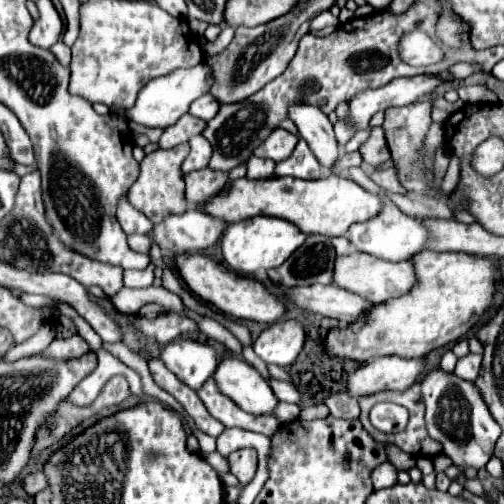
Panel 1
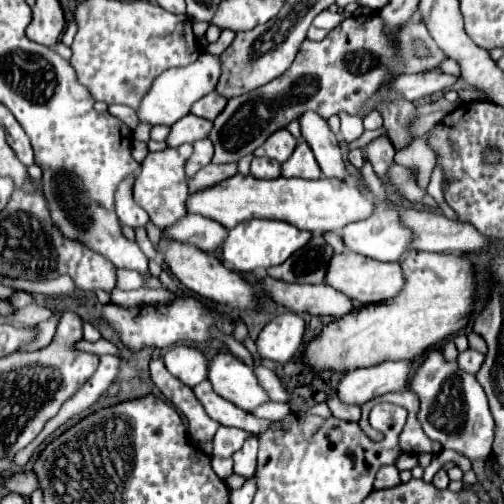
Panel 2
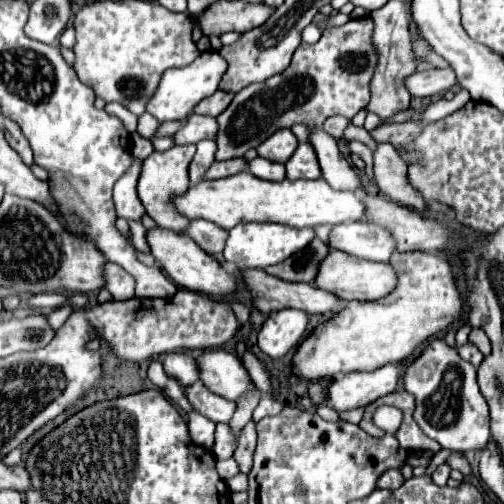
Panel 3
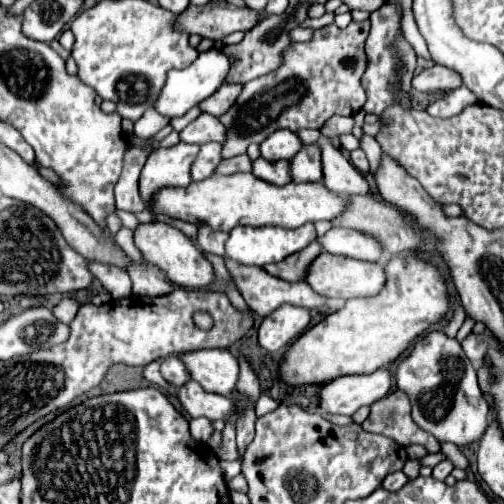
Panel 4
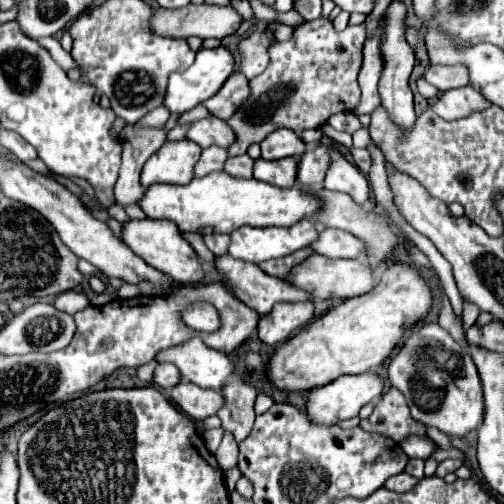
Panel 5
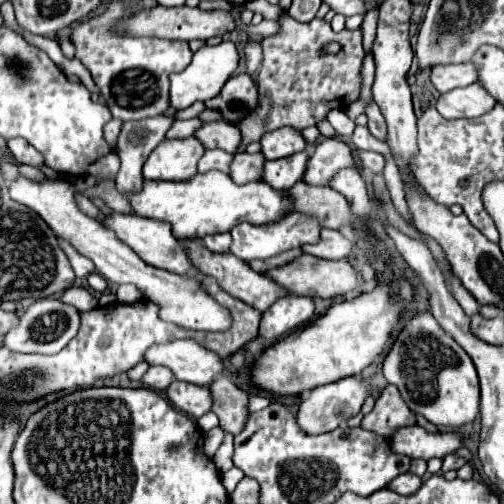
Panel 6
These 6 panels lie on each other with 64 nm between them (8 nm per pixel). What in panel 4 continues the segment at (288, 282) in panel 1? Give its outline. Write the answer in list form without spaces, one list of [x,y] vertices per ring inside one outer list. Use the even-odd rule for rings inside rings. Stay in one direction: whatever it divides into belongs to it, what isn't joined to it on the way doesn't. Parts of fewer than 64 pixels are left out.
[[[312,242],[310,246],[306,246],[304,250],[284,258],[282,262],[278,264],[266,264],[264,270],[276,278],[282,278],[286,282],[300,282],[304,276],[306,276],[306,270],[308,270],[308,264],[322,252],[320,244],[318,242]]]

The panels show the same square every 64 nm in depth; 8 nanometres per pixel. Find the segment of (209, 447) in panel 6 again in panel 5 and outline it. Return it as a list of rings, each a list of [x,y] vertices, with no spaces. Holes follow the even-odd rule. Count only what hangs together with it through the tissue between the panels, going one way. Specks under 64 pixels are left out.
[[[214,428],[214,430],[206,430],[206,432],[204,432],[206,446],[210,448],[210,452],[212,452],[212,454],[216,452],[216,448],[218,448],[218,444],[220,444],[220,440],[222,440],[222,434],[224,434],[224,430],[222,430],[222,428]]]

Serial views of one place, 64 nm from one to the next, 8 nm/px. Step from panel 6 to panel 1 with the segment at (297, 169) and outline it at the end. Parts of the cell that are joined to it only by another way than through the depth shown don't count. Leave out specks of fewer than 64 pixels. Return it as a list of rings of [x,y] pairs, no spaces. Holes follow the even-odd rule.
[[[252,156],[248,160],[248,178],[272,178],[276,162]]]

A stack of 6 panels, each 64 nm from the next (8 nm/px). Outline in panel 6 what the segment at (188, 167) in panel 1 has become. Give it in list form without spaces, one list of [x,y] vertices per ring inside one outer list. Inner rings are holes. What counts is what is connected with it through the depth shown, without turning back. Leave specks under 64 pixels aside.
[[[206,150],[204,156],[198,162],[198,172],[208,172],[208,170],[220,170],[224,174],[230,174],[230,162],[232,154],[222,152],[222,150]]]

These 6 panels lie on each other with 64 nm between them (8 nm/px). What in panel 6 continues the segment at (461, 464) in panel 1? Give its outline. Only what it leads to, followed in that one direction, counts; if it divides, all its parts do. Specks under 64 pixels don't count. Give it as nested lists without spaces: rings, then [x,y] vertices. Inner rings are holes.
[[[426,310],[406,318],[404,328],[392,342],[382,366],[384,378],[394,384],[408,408],[422,414],[434,426],[460,428],[480,414],[480,388],[470,356],[448,336]]]

